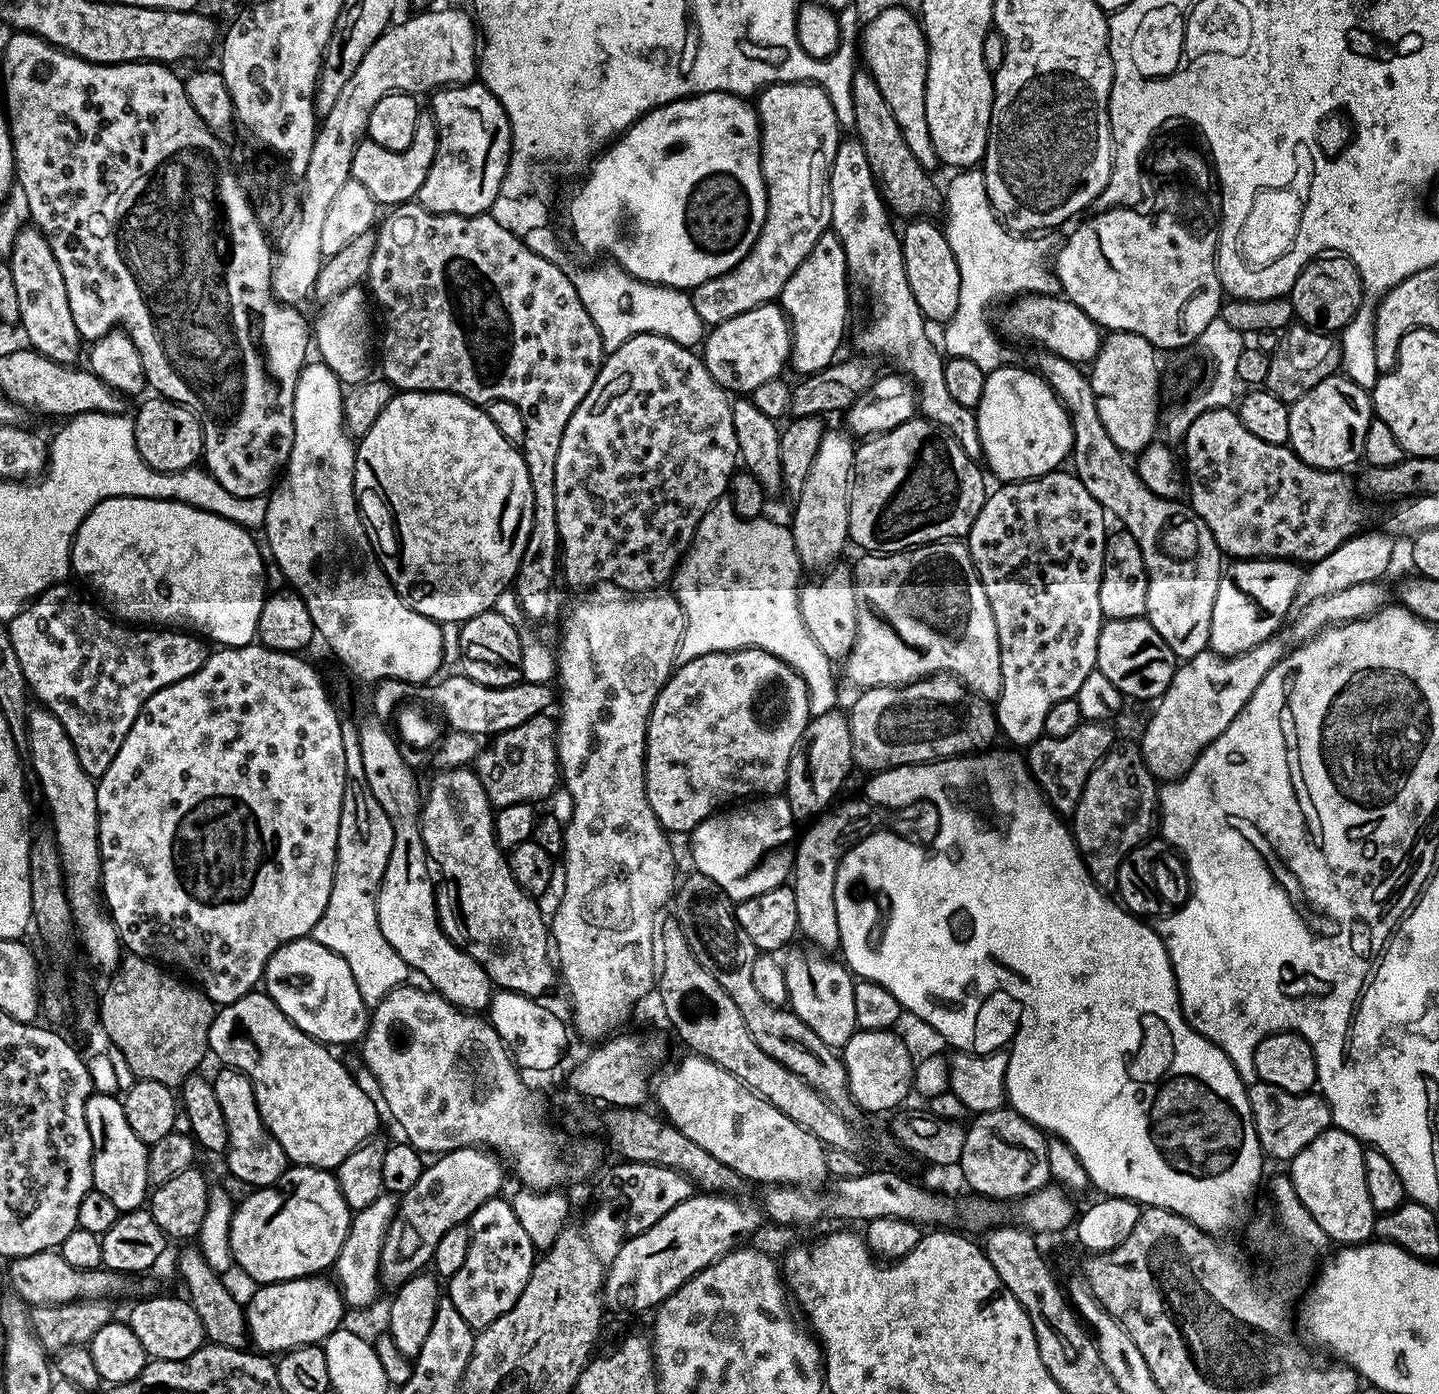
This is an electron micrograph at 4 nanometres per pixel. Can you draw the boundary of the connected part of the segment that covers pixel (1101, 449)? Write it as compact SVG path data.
M1053 352L1037 353L1035 371L1056 391L1056 397L1072 418L1071 471L1094 494L1105 513L1113 512L1120 519L1119 527L1131 534L1134 542L1138 542L1138 550L1142 550L1148 575L1146 618L1150 626L1162 634L1166 646L1181 661L1194 658L1208 648L1210 618L1222 571L1222 553L1214 542L1214 534L1210 534L1206 522L1187 503L1162 498L1144 485L1133 461L1106 434L1085 369Z

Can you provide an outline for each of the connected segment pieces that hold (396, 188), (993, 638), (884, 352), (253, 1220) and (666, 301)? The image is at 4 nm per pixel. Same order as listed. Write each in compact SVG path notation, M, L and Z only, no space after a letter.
M421 111L418 126L414 130L414 142L410 142L406 150L395 152L386 150L367 138L361 140L354 150L351 179L362 182L362 186L370 190L370 198L374 198L377 205L395 206L415 201L422 190L422 182L426 182L426 174L430 174L439 137L431 111Z
M953 538L935 544L921 544L919 548L910 548L907 552L864 554L861 557L854 564L858 634L850 654L842 661L845 678L857 684L857 689L863 690L895 688L898 684L923 680L925 676L951 674L984 700L999 700L1002 662L998 630L967 543Z
M858 138L841 139L834 154L830 170L830 202L832 203L831 231L846 250L848 279L853 285L865 288L877 304L876 317L860 332L861 353L872 358L892 355L892 364L897 373L911 379L918 393L918 412L923 419L933 420L944 428L966 450L970 459L979 461L980 439L978 424L973 409L958 406L948 393L945 357L941 349L932 345L928 337L924 315L920 313L914 294L910 294L910 282L904 269L904 255L900 249L901 237L892 229L890 214L886 209L878 178L872 173L870 158Z
M290 1166L277 1178L275 1184L267 1188L258 1188L250 1194L250 1198L241 1204L235 1205L230 1226L230 1250L235 1267L241 1268L250 1279L256 1280L257 1285L277 1284L283 1280L297 1280L303 1276L314 1276L323 1273L323 1268L331 1269L335 1265L338 1254L342 1250L342 1242L346 1242L346 1234L352 1225L353 1211L349 1208L346 1198L342 1198L342 1190L338 1186L335 1175L323 1168L309 1168L307 1166Z
M607 263L589 272L571 273L578 298L582 298L582 306L586 306L586 314L590 314L594 326L598 326L605 353L618 350L618 346L638 334L658 334L685 346L699 345L705 339L706 325L698 318L698 310L694 310L687 291L647 284L625 272L619 264Z

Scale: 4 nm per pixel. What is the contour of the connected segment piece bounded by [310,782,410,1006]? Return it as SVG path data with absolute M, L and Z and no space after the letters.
M355 782L347 785L342 814L338 826L338 846L336 847L336 869L330 890L330 902L326 902L326 910L322 918L313 926L310 936L326 950L334 950L350 966L350 974L354 974L354 982L358 982L358 990L362 994L365 1004L375 1006L382 1002L395 988L409 983L410 969L408 963L382 938L382 930L378 926L378 910L376 909L376 895L380 892L380 883L384 880L384 871L390 858L390 850L394 846L394 830L390 826L390 818L386 818L386 810L378 806L378 802L363 783Z

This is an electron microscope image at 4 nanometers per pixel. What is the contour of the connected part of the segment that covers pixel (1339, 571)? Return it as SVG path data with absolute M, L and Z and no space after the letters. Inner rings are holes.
M1362 530L1351 536L1346 542L1334 550L1334 554L1326 554L1326 558L1316 561L1301 575L1300 585L1296 591L1295 607L1297 609L1310 606L1318 598L1326 598L1326 594L1338 594L1349 586L1361 585L1362 582L1377 583L1390 568L1394 556L1395 540L1387 531L1368 532Z

